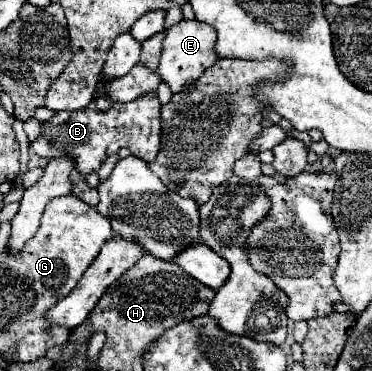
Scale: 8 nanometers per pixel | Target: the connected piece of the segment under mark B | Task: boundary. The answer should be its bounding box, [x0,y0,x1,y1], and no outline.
[29,93,161,177]

